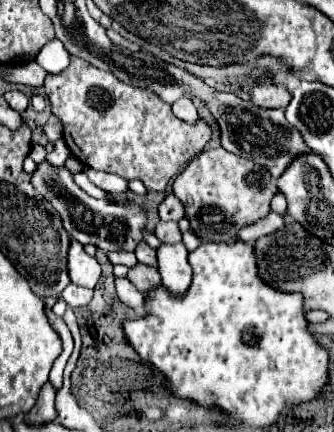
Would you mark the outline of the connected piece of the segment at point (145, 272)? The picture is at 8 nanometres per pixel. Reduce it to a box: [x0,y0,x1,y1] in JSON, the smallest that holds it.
[127,262,161,294]

